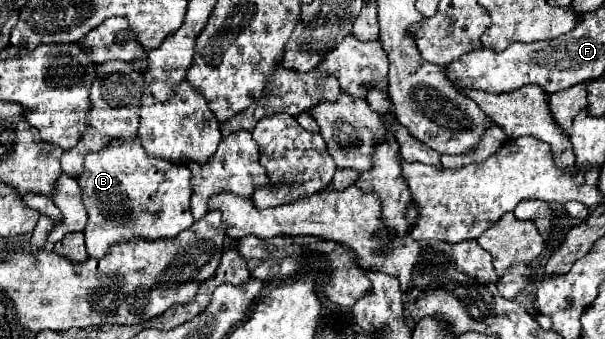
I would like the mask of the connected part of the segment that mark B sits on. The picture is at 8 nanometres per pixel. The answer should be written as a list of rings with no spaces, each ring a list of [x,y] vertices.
[[[116,140],[100,152],[88,152],[84,170],[76,180],[82,188],[82,204],[88,212],[84,236],[86,250],[92,258],[102,258],[108,246],[122,238],[174,238],[194,222],[190,212],[190,170],[172,160],[148,156],[140,140]]]

